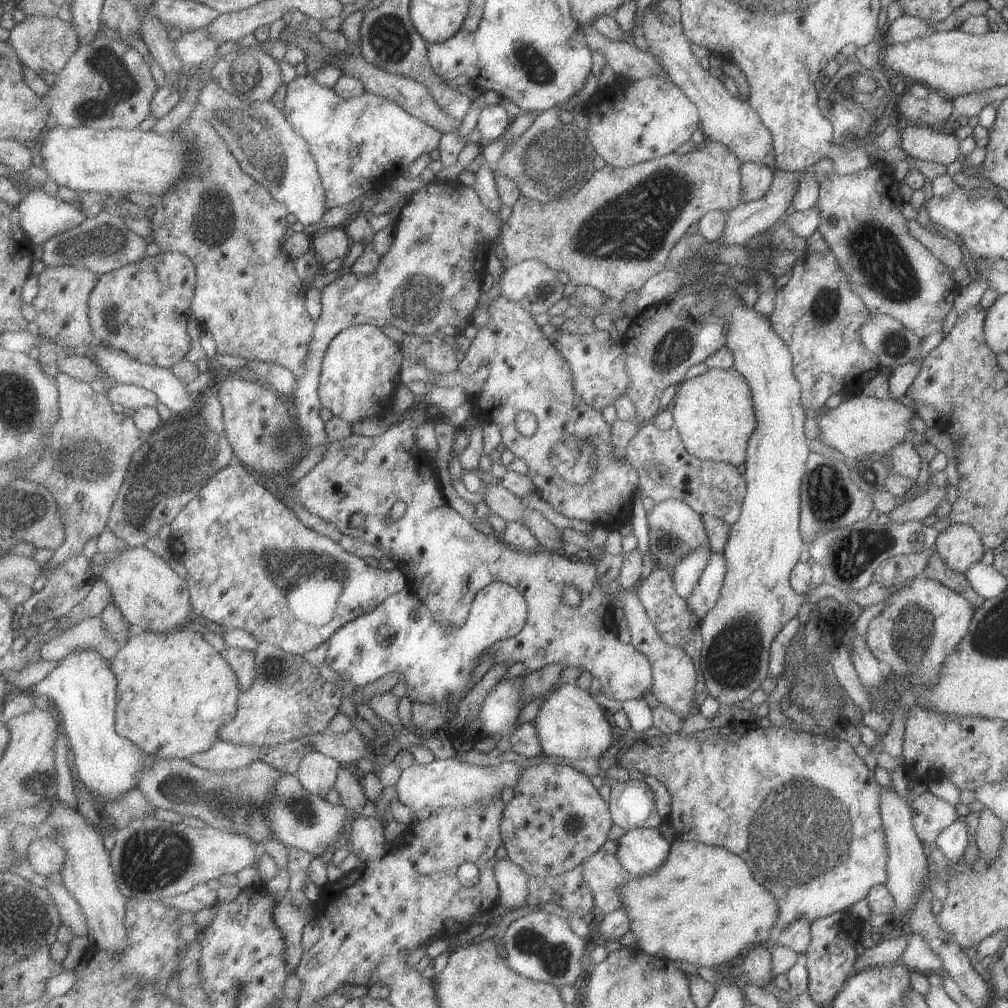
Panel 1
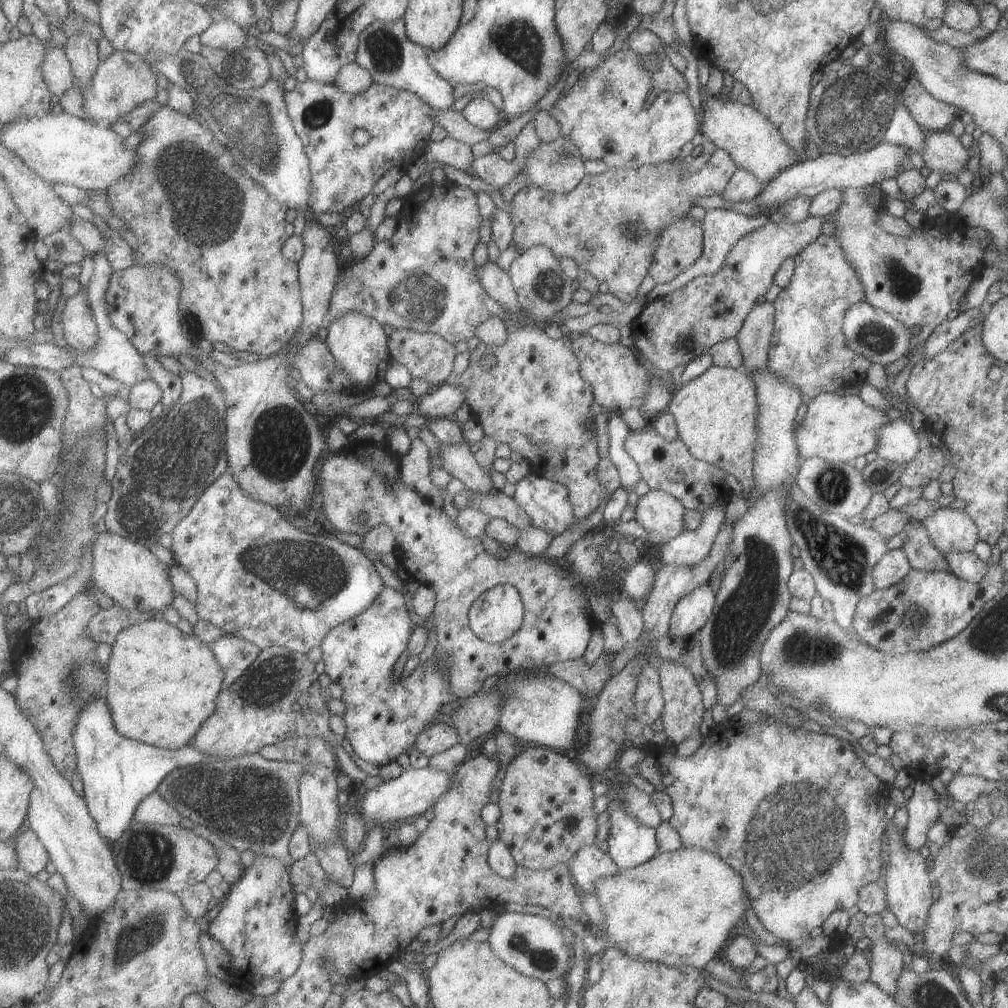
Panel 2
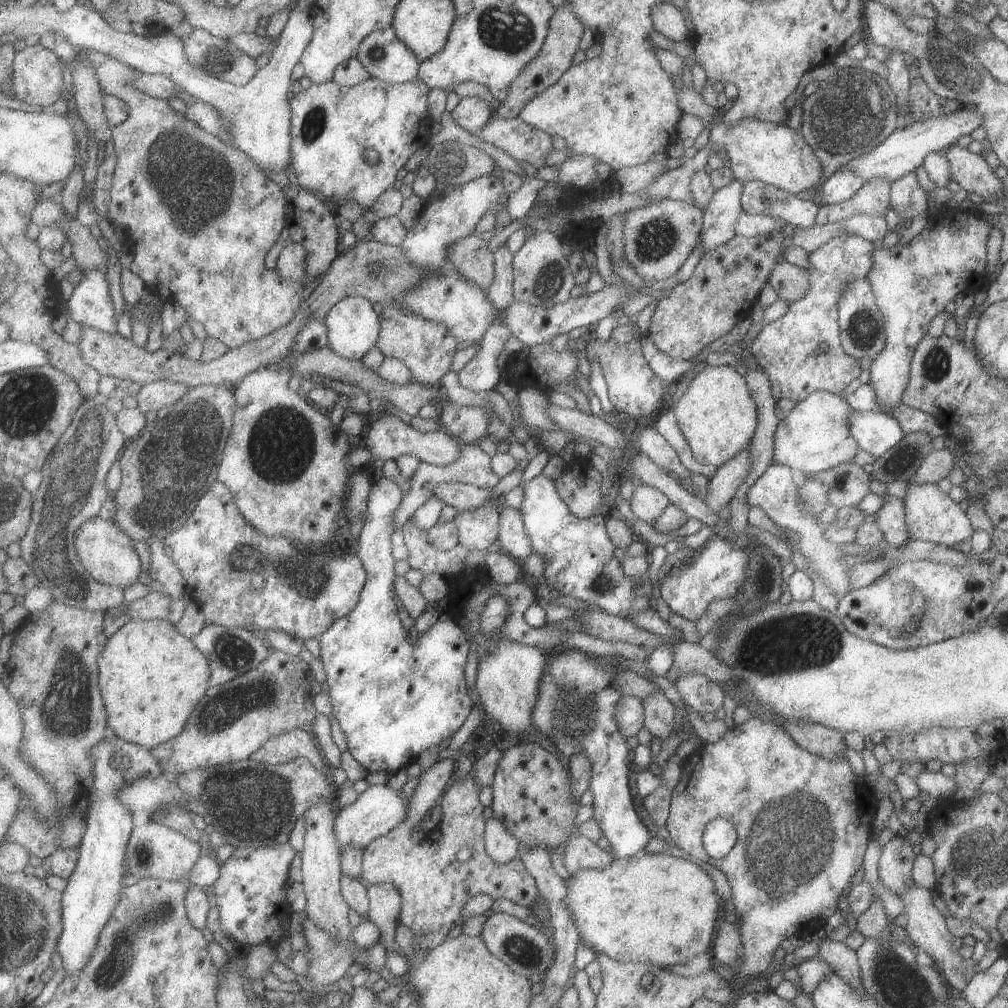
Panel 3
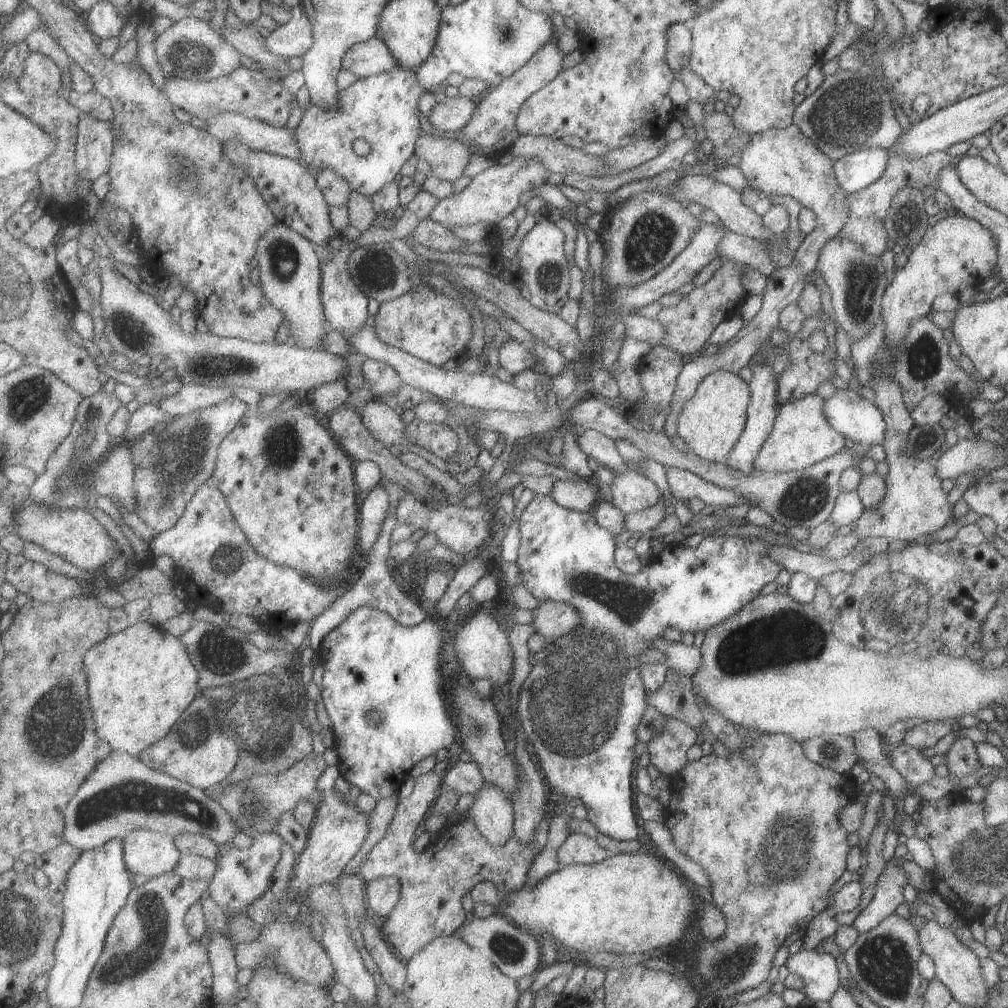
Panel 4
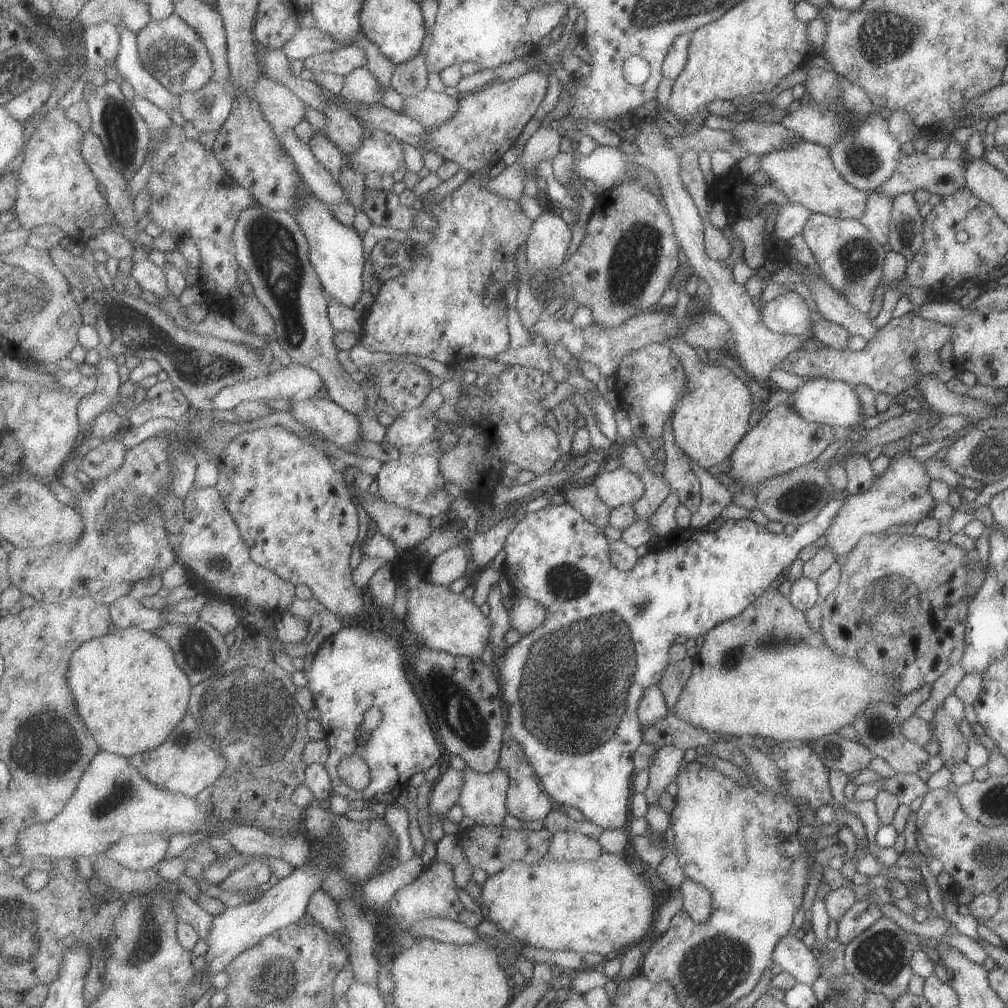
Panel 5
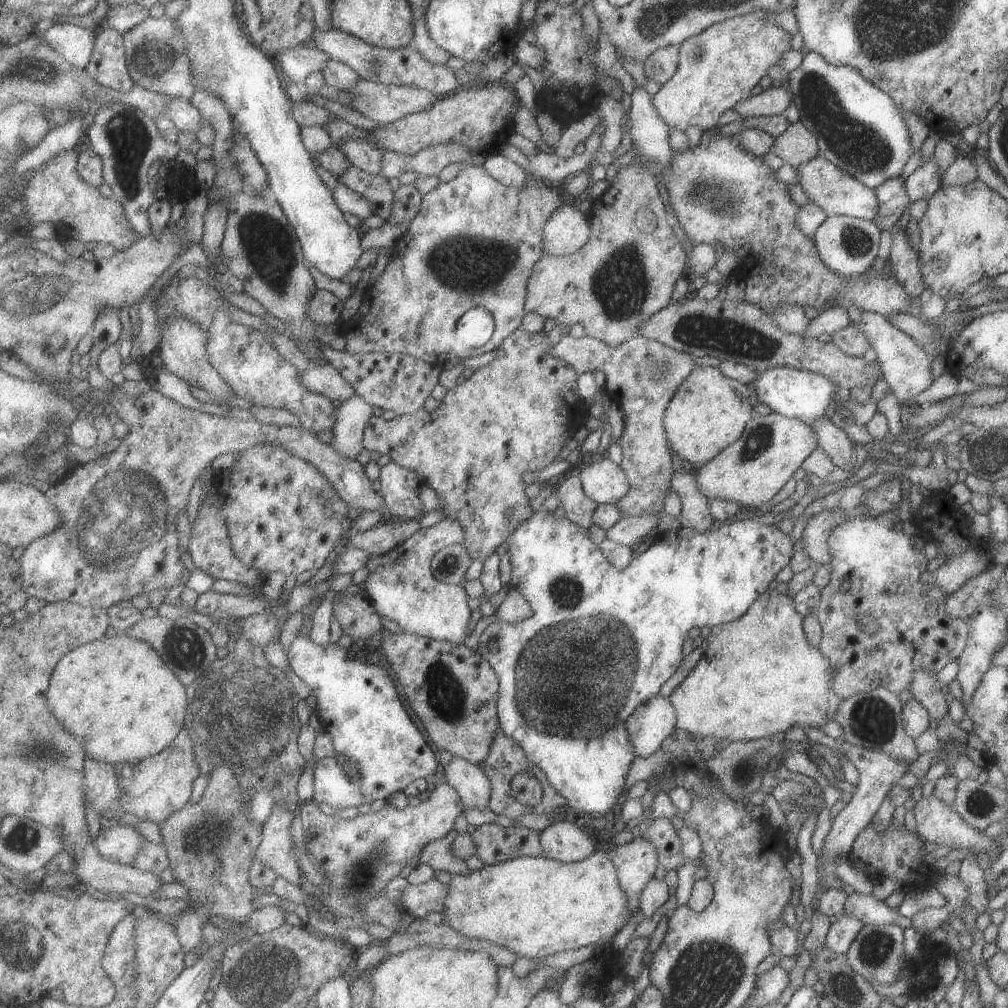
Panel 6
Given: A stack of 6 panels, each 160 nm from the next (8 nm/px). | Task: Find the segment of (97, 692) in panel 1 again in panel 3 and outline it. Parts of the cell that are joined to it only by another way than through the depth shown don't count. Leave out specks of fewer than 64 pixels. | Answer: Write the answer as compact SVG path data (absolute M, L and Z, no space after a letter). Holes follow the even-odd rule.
M112 733L109 738L92 751L92 755L96 758L96 784L91 790L91 810L89 810L86 820L88 827L80 844L79 860L68 878L68 885L64 890L62 900L64 931L57 947L57 953L63 962L65 978L67 975L79 975L93 958L93 955L96 954L101 933L112 920L112 916L116 912L116 908L120 906L124 894L126 886L122 880L125 880L128 874L128 844L132 839L133 816L131 816L128 806L124 805L118 798L120 788L136 781L141 776L156 777L165 773L156 756L153 756L152 750L124 741Z

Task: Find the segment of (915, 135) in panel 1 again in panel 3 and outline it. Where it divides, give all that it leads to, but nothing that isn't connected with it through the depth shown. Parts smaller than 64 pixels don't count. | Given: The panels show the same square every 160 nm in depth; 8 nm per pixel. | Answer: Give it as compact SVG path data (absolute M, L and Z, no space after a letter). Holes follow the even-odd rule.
M955 144L942 152L950 166L950 178L969 194L975 192L988 202L990 198L1004 198L1001 179L980 154Z

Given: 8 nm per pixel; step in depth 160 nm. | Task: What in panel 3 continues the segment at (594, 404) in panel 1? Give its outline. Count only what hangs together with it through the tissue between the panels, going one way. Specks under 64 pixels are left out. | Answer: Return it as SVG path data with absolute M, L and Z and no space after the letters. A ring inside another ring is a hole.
M587 338L588 346L584 352L587 358L596 358L602 368L602 375L608 390L608 398L619 415L637 419L640 416L649 416L659 413L661 401L667 394L663 381L649 368L649 364L643 358L640 341L628 343L615 341L600 341Z

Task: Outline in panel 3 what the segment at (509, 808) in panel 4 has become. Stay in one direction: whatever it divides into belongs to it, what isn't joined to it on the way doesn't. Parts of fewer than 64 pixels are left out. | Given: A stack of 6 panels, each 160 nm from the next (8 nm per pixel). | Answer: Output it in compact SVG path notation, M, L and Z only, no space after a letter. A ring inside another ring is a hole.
M495 814L486 820L486 848L488 853L506 867L521 856L520 842L508 826Z

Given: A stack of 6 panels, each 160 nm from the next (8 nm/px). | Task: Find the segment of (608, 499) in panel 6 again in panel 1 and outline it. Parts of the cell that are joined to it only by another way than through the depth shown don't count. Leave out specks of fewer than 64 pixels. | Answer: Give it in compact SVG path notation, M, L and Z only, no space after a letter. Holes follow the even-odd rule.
M671 498L659 502L659 504L654 504L653 508L646 512L646 518L649 536L649 554L656 566L672 569L689 550L710 548L709 538L705 534L701 516L681 500Z

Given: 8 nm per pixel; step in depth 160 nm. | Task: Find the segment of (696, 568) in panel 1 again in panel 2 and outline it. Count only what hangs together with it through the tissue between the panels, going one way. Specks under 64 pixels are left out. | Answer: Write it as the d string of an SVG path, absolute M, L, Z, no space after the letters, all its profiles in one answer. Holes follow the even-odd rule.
M725 501L707 505L694 531L681 531L659 547L662 564L694 565L707 556L725 518Z

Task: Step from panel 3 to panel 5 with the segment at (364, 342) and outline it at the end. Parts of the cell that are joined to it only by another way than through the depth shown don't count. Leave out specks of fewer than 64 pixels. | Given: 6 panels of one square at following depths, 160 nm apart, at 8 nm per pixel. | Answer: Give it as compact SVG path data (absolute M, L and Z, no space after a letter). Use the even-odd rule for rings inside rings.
M305 188L299 194L299 204L295 206L297 222L301 224L305 236L309 238L311 246L311 262L317 268L323 288L327 295L337 300L341 306L353 308L361 294L363 294L363 270L367 264L365 248L363 248L363 236L353 226L345 226L333 216L330 205L321 201L310 188Z

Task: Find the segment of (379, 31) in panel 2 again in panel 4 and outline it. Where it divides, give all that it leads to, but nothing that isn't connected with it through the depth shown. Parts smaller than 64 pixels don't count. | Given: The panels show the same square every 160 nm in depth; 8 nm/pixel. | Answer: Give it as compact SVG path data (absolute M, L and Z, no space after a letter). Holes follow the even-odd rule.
M381 36L374 37L365 43L353 46L343 60L344 68L351 70L360 78L379 76L399 66L397 58L393 56L389 44Z

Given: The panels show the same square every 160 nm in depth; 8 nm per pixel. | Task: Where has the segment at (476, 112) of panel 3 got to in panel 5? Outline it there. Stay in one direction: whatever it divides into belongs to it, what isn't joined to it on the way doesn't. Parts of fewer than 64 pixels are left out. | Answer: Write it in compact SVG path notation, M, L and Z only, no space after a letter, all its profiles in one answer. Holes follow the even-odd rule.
M425 90L411 95L404 100L404 115L421 122L425 128L437 128L445 122L453 120L461 108L460 97L454 98L449 94Z

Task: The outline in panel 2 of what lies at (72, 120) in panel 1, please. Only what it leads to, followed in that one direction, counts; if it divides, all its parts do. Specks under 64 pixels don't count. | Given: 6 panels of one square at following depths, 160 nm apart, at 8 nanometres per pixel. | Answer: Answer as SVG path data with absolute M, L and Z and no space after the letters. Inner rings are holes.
M117 51L105 61L100 62L94 83L89 89L83 89L83 112L85 118L98 122L105 120L113 124L122 120L137 105L146 100L154 99L159 92L157 76L150 70L150 64L140 54L133 51Z

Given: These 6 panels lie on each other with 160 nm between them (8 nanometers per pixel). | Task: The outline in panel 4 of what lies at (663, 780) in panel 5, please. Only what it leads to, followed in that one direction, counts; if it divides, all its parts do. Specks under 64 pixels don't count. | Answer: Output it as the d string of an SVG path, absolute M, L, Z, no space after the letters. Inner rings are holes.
M664 715L663 718L665 724L646 743L646 750L653 768L656 768L661 775L672 776L688 764L686 752L695 743L697 736L695 730L683 720Z

